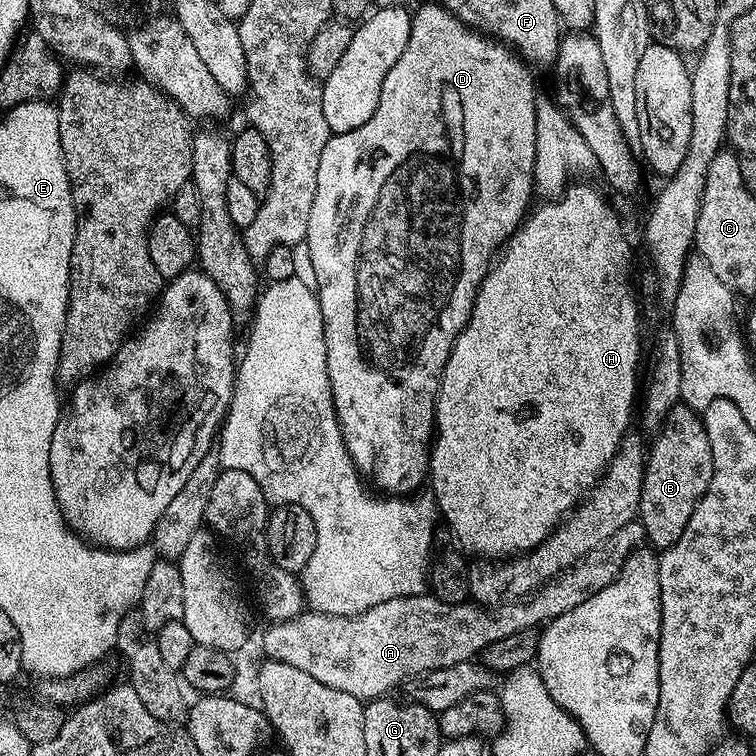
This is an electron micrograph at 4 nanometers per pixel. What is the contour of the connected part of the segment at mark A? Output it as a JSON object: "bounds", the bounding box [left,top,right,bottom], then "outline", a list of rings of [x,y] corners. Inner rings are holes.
{"bounds":[264,519,645,700],"outline":[[[639,519],[622,526],[615,534],[610,534],[602,546],[594,546],[586,558],[582,558],[572,568],[567,568],[560,575],[549,580],[538,592],[531,596],[514,600],[499,606],[477,606],[472,602],[463,604],[447,604],[431,594],[419,596],[403,596],[390,598],[390,602],[382,602],[361,616],[327,616],[325,612],[305,610],[293,620],[277,620],[269,623],[264,632],[264,656],[269,660],[286,662],[290,666],[298,666],[298,670],[306,670],[310,678],[318,678],[318,682],[326,682],[326,686],[334,686],[334,690],[346,690],[346,694],[354,694],[354,698],[375,700],[383,697],[391,688],[403,685],[412,676],[421,676],[430,670],[442,670],[442,666],[454,666],[454,662],[466,662],[479,657],[486,646],[498,642],[498,638],[506,638],[506,634],[514,634],[527,628],[539,629],[548,621],[566,614],[566,610],[574,610],[574,606],[582,606],[586,598],[594,598],[598,590],[610,586],[614,578],[622,570],[626,558],[645,543],[644,527]]]}

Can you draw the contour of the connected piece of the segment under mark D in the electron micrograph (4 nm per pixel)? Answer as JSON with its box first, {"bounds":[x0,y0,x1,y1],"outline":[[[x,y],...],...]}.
{"bounds":[306,3,538,498],"outline":[[[443,3],[424,4],[412,12],[410,42],[406,42],[402,58],[398,58],[390,74],[386,74],[386,82],[382,82],[378,98],[378,110],[374,110],[370,122],[362,122],[358,130],[350,130],[341,136],[329,135],[322,158],[318,161],[318,190],[314,190],[314,206],[310,206],[306,242],[310,246],[310,259],[314,261],[314,274],[318,274],[314,291],[320,297],[330,390],[336,417],[354,466],[373,489],[381,488],[376,490],[392,498],[407,497],[419,489],[416,487],[423,480],[425,483],[430,445],[436,427],[436,395],[448,355],[470,318],[484,275],[492,267],[494,257],[524,221],[530,208],[528,199],[534,196],[532,174],[538,95],[531,71],[533,69],[507,44],[469,28],[452,15]]]}

